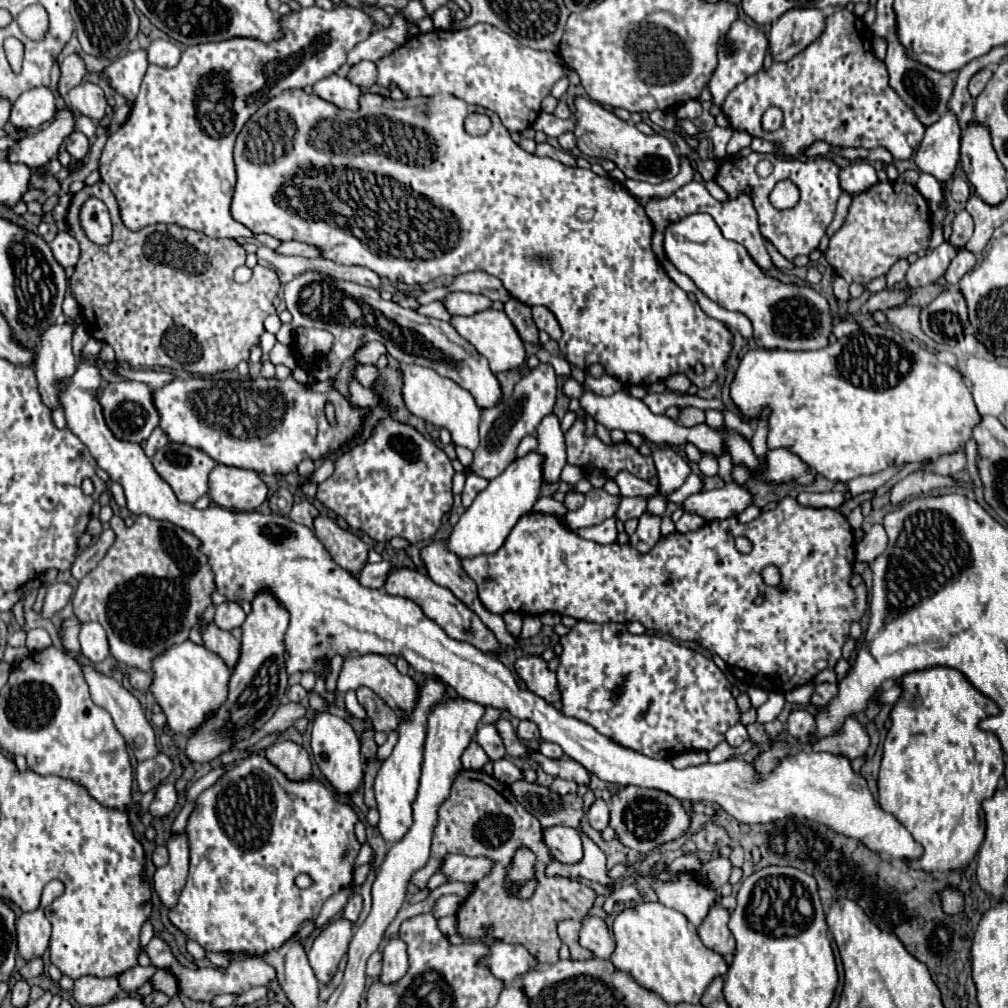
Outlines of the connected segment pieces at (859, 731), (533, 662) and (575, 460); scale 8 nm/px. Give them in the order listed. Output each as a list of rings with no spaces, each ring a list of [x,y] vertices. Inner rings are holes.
[[[848,717],[842,731],[838,735],[832,735],[832,737],[824,737],[820,739],[818,743],[814,743],[814,751],[828,751],[828,753],[842,753],[846,755],[848,759],[856,759],[860,755],[866,753],[870,745],[870,739],[864,731],[864,727],[854,719],[854,717]]]
[[[528,655],[518,657],[514,663],[514,669],[518,677],[526,683],[526,687],[542,697],[548,703],[558,703],[562,699],[558,691],[558,679],[556,671],[548,669],[548,661],[542,659],[542,655]]]
[[[576,419],[574,425],[566,431],[566,447],[568,447],[568,463],[578,465],[584,471],[600,471],[608,479],[614,479],[620,471],[628,471],[640,479],[654,481],[654,461],[650,457],[644,457],[636,447],[632,447],[628,441],[606,445],[596,435],[586,435],[586,425],[582,419]]]

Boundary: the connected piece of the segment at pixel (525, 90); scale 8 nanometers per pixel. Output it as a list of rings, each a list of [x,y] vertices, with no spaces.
[[[476,23],[474,27],[468,27],[462,31],[436,29],[430,33],[414,35],[392,55],[378,61],[378,85],[382,85],[382,87],[396,85],[406,97],[454,95],[470,105],[480,105],[480,107],[494,111],[496,115],[500,115],[502,125],[510,133],[520,133],[536,121],[542,99],[546,95],[550,95],[552,85],[558,79],[562,79],[566,75],[566,71],[568,71],[568,67],[556,53],[536,51],[532,47],[518,43],[518,39],[510,37],[508,33],[500,31],[498,27],[494,27],[490,23]]]

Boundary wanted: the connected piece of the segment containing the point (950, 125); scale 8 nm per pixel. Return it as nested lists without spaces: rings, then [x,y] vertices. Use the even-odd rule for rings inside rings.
[[[946,109],[946,115],[926,127],[926,135],[914,153],[914,161],[920,171],[934,175],[938,181],[948,181],[960,159],[960,125],[954,113]]]

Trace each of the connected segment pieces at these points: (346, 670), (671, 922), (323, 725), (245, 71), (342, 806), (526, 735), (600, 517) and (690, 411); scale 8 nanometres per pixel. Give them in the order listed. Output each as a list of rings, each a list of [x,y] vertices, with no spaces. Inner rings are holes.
[[[350,655],[344,659],[340,677],[338,677],[338,685],[336,689],[340,693],[346,693],[350,689],[358,689],[358,687],[368,687],[372,689],[380,699],[384,699],[388,703],[388,707],[398,713],[398,717],[408,717],[410,711],[414,709],[416,703],[416,695],[418,695],[418,685],[408,677],[408,675],[400,675],[396,665],[392,665],[384,655]]]
[[[640,903],[624,909],[614,919],[612,931],[616,939],[612,963],[616,969],[632,973],[642,987],[658,993],[668,1005],[700,1003],[706,987],[728,971],[726,959],[700,941],[696,927],[680,911],[662,903]]]
[[[314,711],[312,719],[312,753],[314,761],[322,771],[322,777],[338,791],[352,795],[356,787],[362,781],[364,767],[362,767],[362,751],[360,751],[360,739],[352,725],[344,721],[342,717],[332,715],[330,711]]]
[[[312,5],[282,17],[280,23],[284,37],[270,45],[242,37],[202,43],[188,47],[174,69],[158,65],[148,67],[128,121],[108,137],[100,157],[100,177],[116,195],[126,227],[138,231],[154,223],[174,223],[186,229],[202,231],[214,239],[255,238],[271,249],[280,246],[280,240],[267,234],[254,234],[230,215],[230,199],[236,183],[232,161],[236,135],[252,113],[284,89],[302,89],[306,85],[314,85],[318,79],[334,75],[346,63],[348,51],[370,35],[372,19],[362,9],[354,7],[334,7],[324,11],[318,5]]]
[[[254,754],[238,761],[230,771],[226,771],[210,789],[202,791],[200,797],[196,799],[194,811],[192,811],[188,825],[186,825],[188,843],[190,843],[190,873],[188,873],[188,881],[186,881],[186,885],[184,885],[180,897],[178,897],[178,903],[168,909],[168,919],[172,921],[174,927],[178,927],[186,935],[186,939],[200,943],[206,951],[214,951],[214,953],[242,953],[242,955],[256,957],[256,955],[264,955],[268,951],[282,947],[282,943],[288,943],[302,929],[302,923],[316,921],[316,917],[318,917],[322,905],[326,903],[326,899],[330,899],[332,895],[342,891],[342,887],[352,883],[354,861],[356,861],[358,851],[360,851],[360,843],[354,835],[356,823],[358,823],[358,815],[352,809],[352,803],[350,801],[342,803],[338,799],[338,793],[330,785],[326,785],[322,779],[291,781],[264,755],[260,754]],[[300,873],[308,873],[314,879],[314,885],[308,887],[308,889],[298,889],[294,879]]]
[[[520,721],[518,725],[518,737],[520,739],[540,739],[538,725],[532,721]]]
[[[592,489],[586,493],[586,501],[578,511],[570,511],[564,517],[564,523],[570,529],[580,529],[580,527],[592,527],[602,523],[608,517],[614,517],[616,507],[618,507],[620,497],[608,495],[604,489]]]
[[[684,407],[682,413],[680,413],[680,421],[684,427],[694,427],[698,423],[704,423],[704,411],[700,409],[694,409],[694,407]]]

